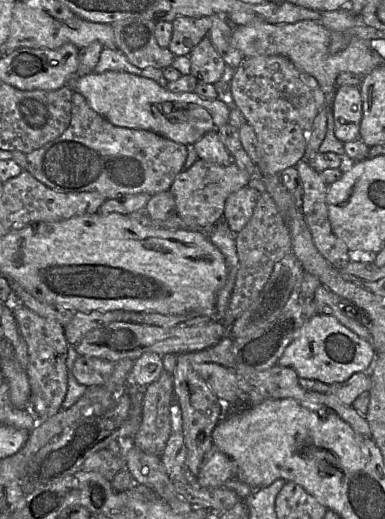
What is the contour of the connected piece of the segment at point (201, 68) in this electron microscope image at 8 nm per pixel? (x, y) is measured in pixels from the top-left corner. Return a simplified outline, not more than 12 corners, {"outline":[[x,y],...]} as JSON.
{"outline":[[208,37],[188,57],[198,83],[215,84],[226,64]]}

